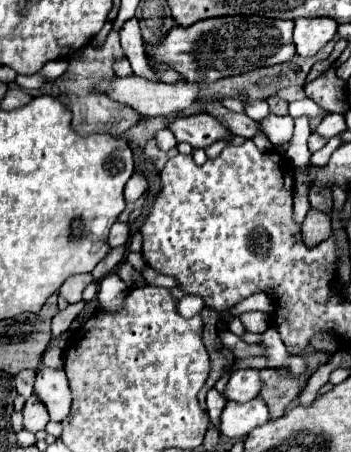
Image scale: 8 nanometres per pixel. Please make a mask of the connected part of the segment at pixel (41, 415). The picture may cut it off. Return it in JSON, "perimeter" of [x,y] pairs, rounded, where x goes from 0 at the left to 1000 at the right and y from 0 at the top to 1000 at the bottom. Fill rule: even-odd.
{"perimeter":[[[88,872],[71,889],[71,903],[66,903],[66,938],[71,938],[71,951],[88,951],[88,956],[111,956],[134,942],[140,934],[140,916],[134,916],[134,903],[128,894],[100,876]]]}

